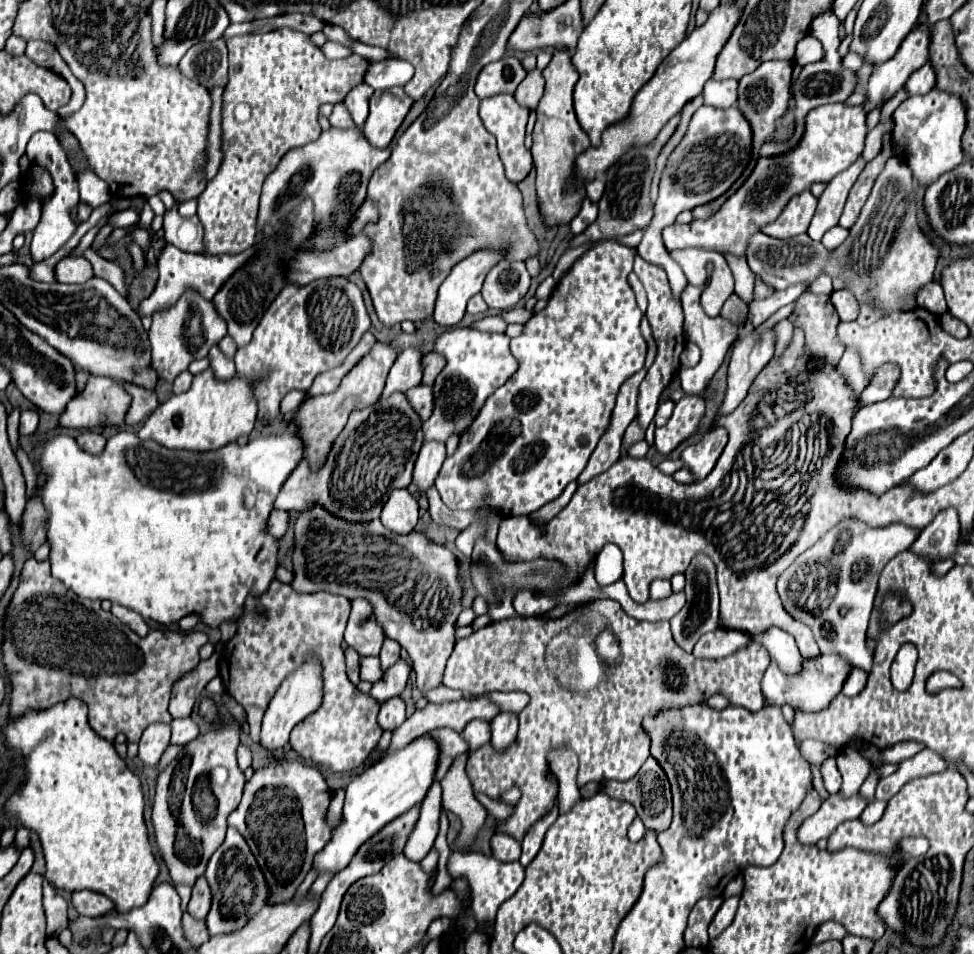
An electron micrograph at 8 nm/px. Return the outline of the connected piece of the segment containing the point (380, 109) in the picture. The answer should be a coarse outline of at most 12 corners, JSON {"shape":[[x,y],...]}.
{"shape":[[402,87],[370,99],[362,127],[374,147],[388,147],[412,107]]}

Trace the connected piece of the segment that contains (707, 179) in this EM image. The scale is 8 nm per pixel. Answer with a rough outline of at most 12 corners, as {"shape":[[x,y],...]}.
{"shape":[[700,107],[662,173],[636,253],[686,287],[660,231],[744,173],[752,127],[738,107]]}

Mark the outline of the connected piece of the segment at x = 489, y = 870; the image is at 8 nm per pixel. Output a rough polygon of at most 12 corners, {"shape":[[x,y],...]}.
{"shape":[[454,851],[448,873],[468,879],[478,929],[524,881],[518,861]]}

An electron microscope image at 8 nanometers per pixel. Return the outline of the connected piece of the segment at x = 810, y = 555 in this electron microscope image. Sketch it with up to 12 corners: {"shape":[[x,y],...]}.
{"shape":[[840,521],[778,577],[784,609],[868,675],[878,577],[920,529]]}

